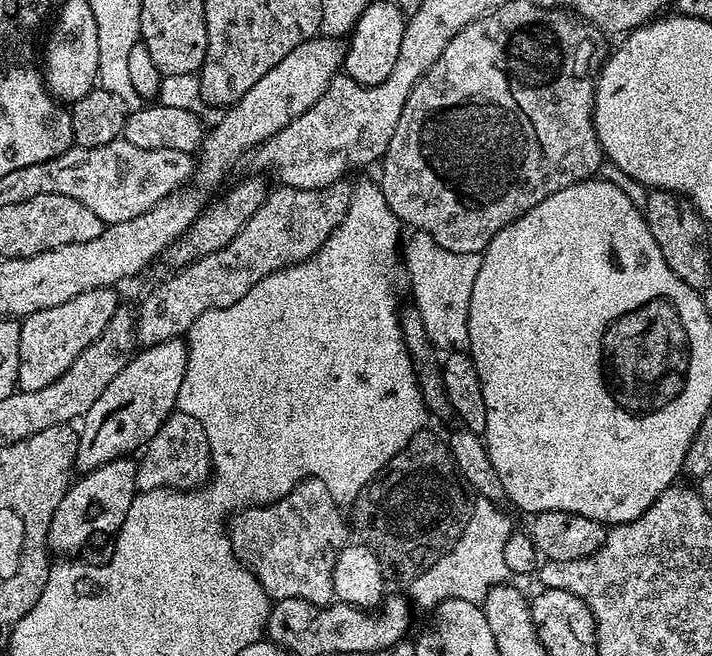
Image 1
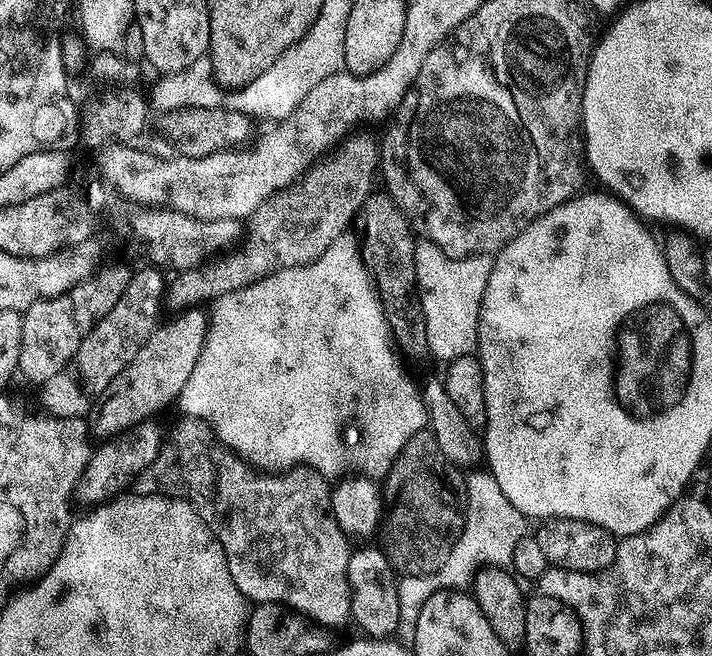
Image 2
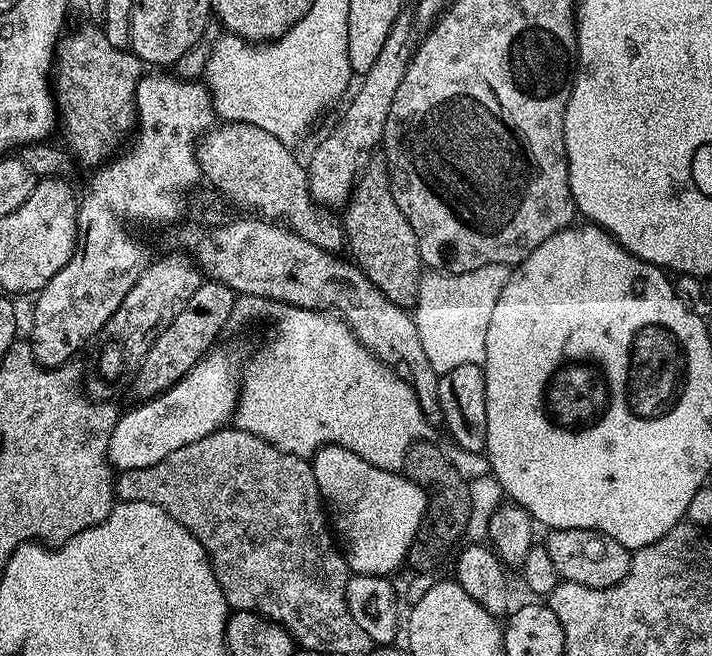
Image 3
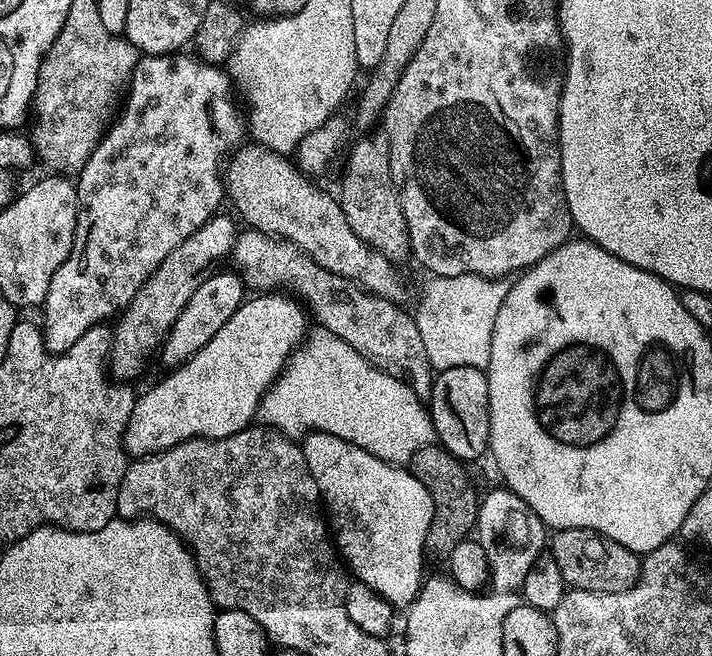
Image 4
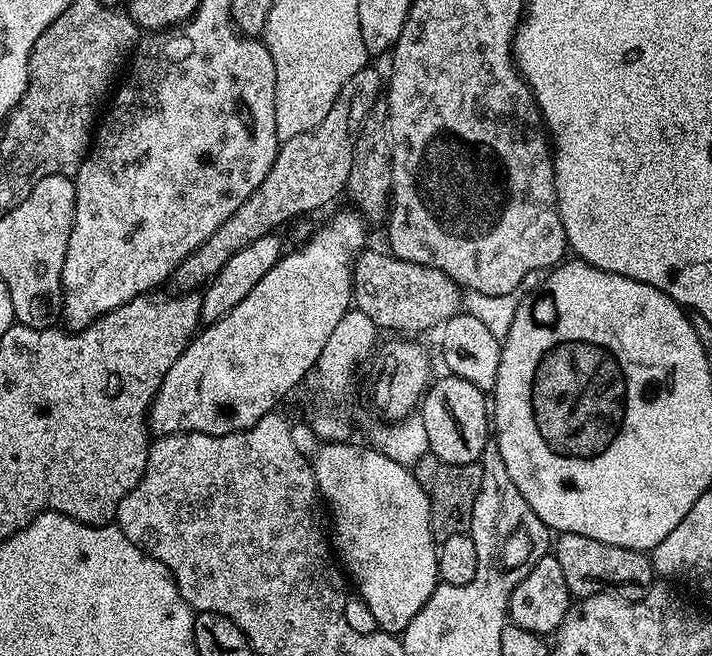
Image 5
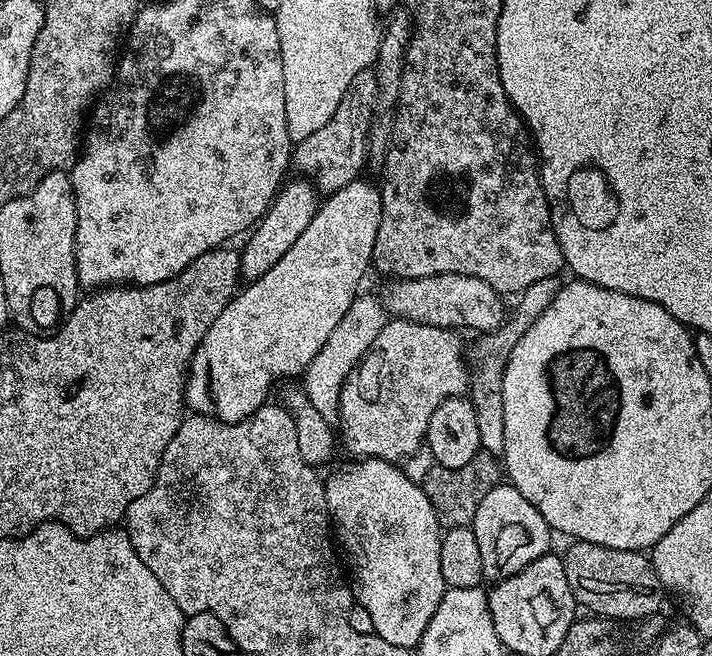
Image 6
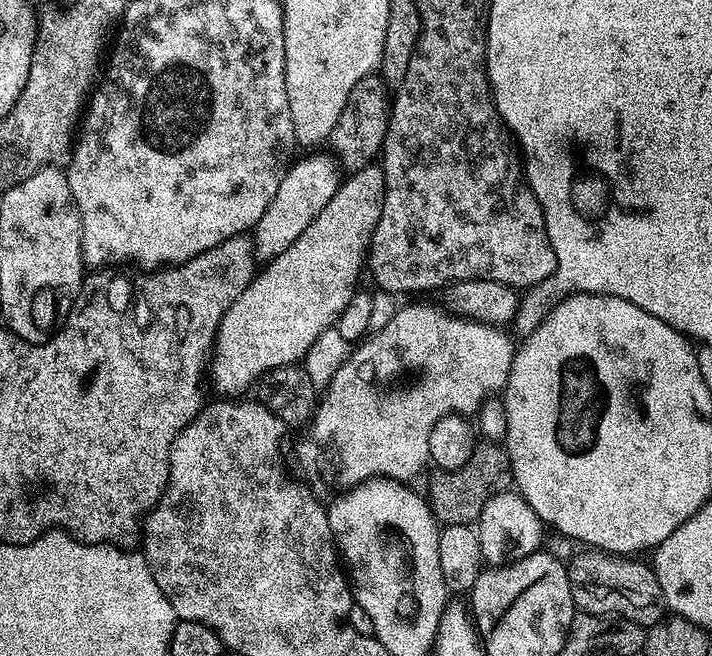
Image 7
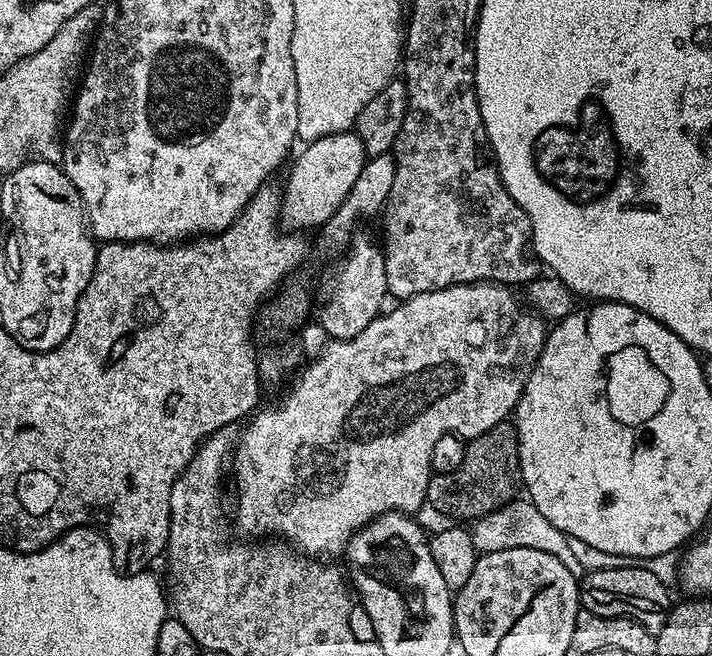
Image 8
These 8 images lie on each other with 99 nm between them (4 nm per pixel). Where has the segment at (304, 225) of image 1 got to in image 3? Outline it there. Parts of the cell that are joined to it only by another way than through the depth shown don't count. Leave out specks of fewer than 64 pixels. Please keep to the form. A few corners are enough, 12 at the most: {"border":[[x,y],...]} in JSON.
{"border":[[401,14],[340,121],[306,160],[325,209],[347,205],[381,147],[418,44]]}

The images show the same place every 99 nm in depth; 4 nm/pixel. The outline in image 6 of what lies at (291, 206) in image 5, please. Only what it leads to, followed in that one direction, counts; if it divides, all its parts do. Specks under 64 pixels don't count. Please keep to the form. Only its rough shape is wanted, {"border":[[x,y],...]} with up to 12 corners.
{"border":[[375,71],[354,74],[334,118],[299,141],[291,167],[331,194],[361,179]]}

